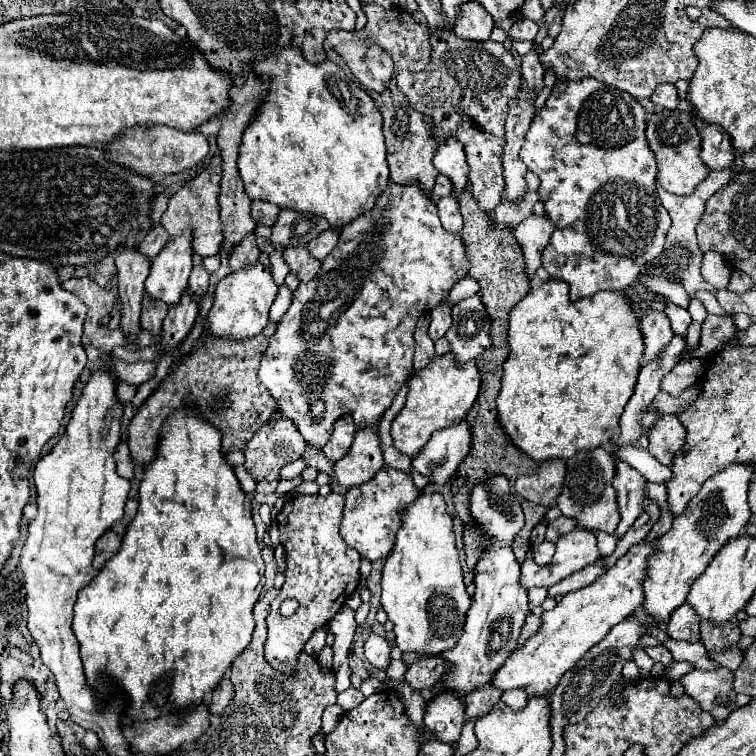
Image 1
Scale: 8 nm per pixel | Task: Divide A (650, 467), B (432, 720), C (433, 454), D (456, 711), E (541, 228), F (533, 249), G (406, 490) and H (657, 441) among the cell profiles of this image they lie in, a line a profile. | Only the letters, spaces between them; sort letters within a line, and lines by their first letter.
A
B D
C
E F
G
H

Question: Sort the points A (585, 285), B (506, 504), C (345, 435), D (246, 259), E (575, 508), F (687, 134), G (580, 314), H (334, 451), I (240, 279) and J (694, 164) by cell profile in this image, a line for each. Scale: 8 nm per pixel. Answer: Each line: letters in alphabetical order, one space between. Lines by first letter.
A
B
C H
D
E
F J
G
I

